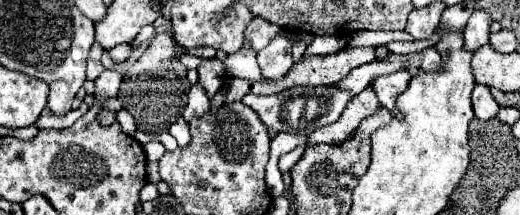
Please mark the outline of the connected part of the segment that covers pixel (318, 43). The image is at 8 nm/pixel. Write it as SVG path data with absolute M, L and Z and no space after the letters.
M315 36L307 47L304 56L325 55L336 53L347 46L347 39L343 36Z

